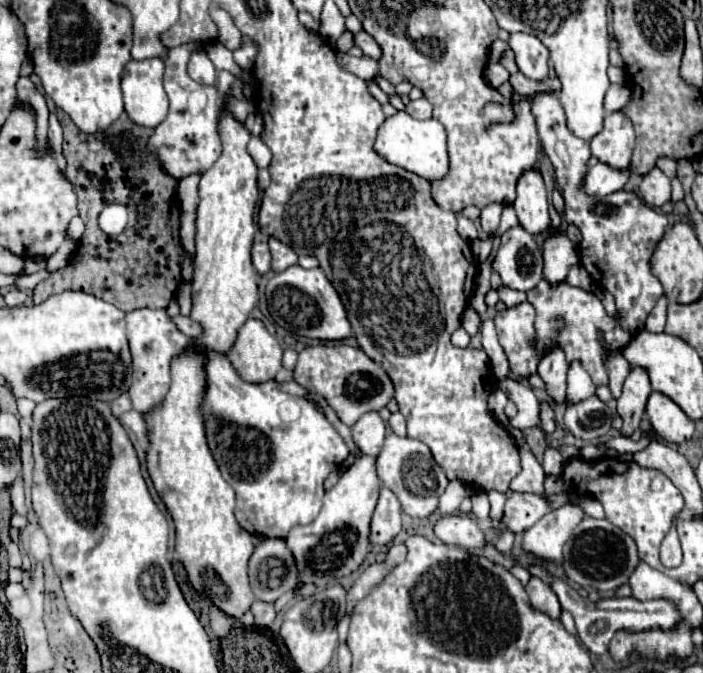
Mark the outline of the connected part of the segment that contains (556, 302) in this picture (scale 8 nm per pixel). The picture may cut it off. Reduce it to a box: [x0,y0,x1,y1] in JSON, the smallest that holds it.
[526,280,632,386]

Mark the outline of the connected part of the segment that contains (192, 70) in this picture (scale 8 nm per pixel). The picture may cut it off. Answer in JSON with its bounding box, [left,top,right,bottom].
[188,52,216,86]

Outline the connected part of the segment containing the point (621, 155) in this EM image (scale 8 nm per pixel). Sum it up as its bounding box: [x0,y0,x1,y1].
[590,112,634,168]

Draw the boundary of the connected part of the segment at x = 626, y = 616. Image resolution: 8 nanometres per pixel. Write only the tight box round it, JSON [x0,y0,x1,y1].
[524,564,682,654]

